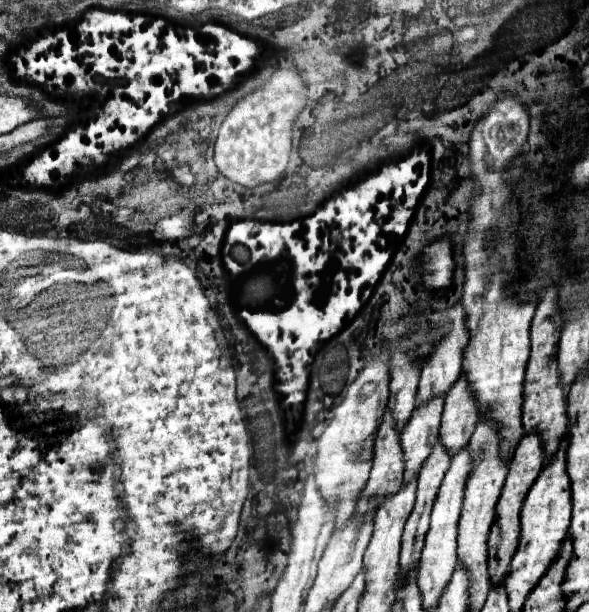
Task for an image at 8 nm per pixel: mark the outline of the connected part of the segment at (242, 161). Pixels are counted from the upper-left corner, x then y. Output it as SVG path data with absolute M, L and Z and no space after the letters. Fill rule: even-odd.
M276 68L270 80L238 100L226 114L214 142L214 162L218 172L246 188L256 188L282 178L290 162L294 122L308 102L308 84L302 74L296 68Z

